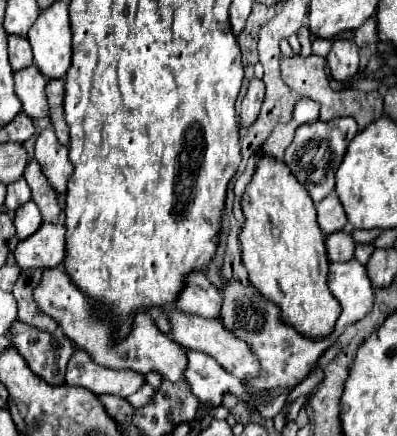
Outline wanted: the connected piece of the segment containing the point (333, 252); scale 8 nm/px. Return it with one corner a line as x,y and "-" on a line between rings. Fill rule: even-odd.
339,230
339,232
329,234
325,244
327,244
327,254
329,254
331,262
343,262
343,260
353,258
355,240
349,230

